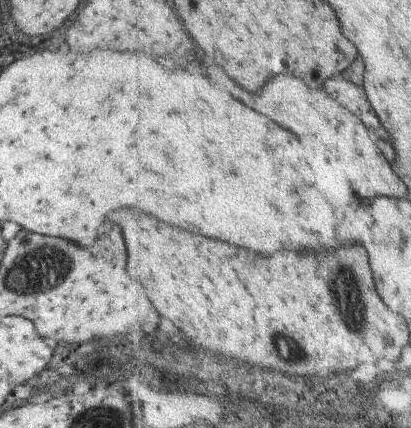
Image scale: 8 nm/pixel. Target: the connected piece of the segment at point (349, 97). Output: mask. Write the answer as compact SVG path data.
M333 78L333 82L327 82L325 86L327 86L329 94L333 94L333 98L337 98L337 102L347 106L353 114L357 114L365 122L365 126L375 130L385 140L391 138L387 134L385 126L379 122L375 110L371 108L371 104L367 100L367 94L365 94L365 90L361 86L349 82L349 80L343 80L343 78Z

